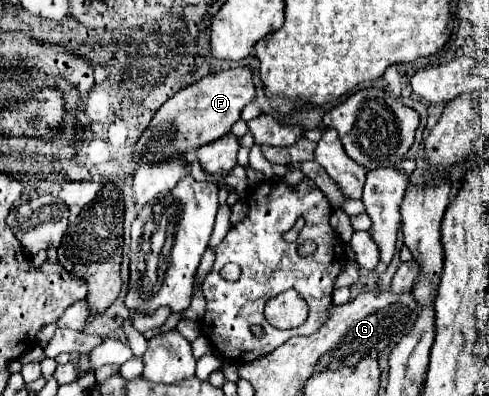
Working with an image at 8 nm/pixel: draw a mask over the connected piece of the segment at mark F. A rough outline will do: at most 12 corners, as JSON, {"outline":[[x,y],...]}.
{"outline":[[249,67],[211,73],[155,113],[137,151],[183,155],[255,99]]}

